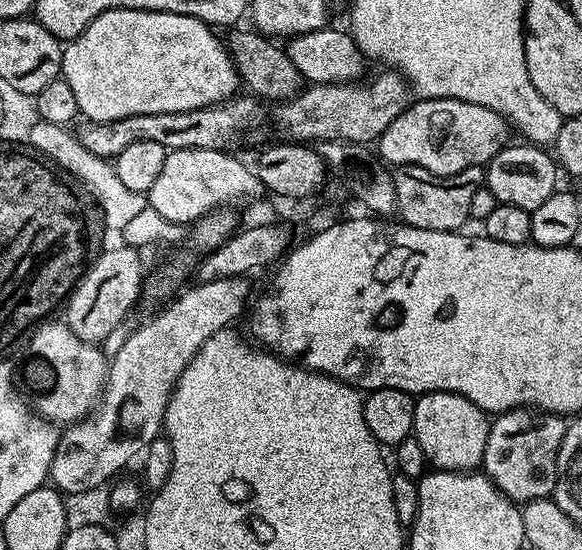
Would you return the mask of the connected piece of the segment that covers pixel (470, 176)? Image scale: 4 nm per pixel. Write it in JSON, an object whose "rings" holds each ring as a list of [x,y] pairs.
{"rings":[[[400,166],[393,171],[393,175],[397,217],[407,226],[425,230],[461,231],[465,227],[462,225],[471,221],[472,196],[476,188],[484,185],[481,166],[464,168],[464,172],[456,172],[452,176],[433,174],[419,166]]]}

